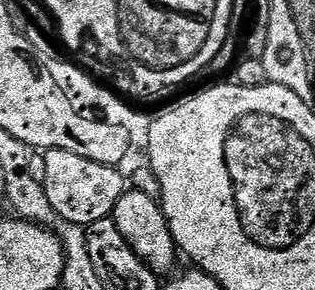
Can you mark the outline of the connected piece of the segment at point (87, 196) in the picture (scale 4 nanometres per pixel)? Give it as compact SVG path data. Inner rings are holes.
M48 148L41 155L44 158L44 178L41 183L48 194L49 201L52 202L53 209L56 210L56 214L60 218L85 226L92 222L100 222L113 217L116 202L120 202L120 198L128 191L127 177L125 175L121 176L115 165L92 162L92 158L80 158L80 154L72 154L72 150Z

